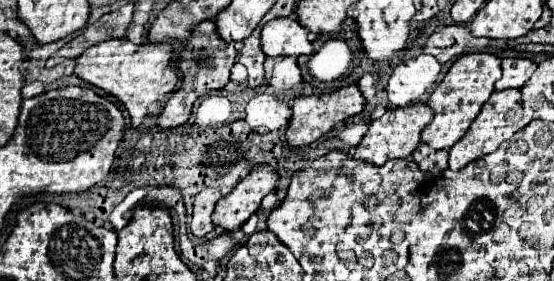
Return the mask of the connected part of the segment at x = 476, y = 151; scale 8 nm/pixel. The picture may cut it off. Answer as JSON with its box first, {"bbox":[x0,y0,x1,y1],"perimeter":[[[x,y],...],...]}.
{"bbox":[449,89,531,171],"perimeter":[[[509,89],[509,91],[495,91],[489,101],[483,105],[481,113],[477,115],[477,119],[471,123],[469,131],[463,135],[461,141],[457,141],[451,151],[449,151],[449,169],[459,171],[465,165],[469,165],[471,161],[485,157],[489,153],[493,153],[505,139],[509,139],[511,135],[515,135],[517,131],[521,131],[527,123],[531,121],[529,111],[523,107],[523,99],[521,99],[521,91],[519,89]]]}

